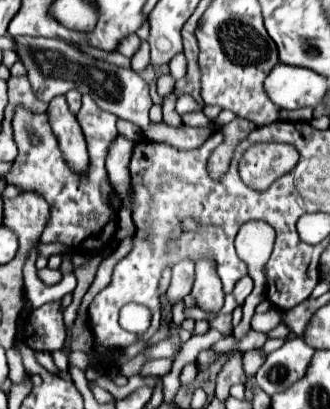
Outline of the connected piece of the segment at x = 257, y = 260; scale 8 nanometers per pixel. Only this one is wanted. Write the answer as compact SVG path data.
M249 221L237 233L235 239L237 255L247 263L249 277L253 279L255 289L243 303L243 321L235 327L235 337L243 337L247 333L247 329L251 327L249 321L255 313L255 307L265 299L263 267L273 251L273 239L275 239L275 229L265 221Z

